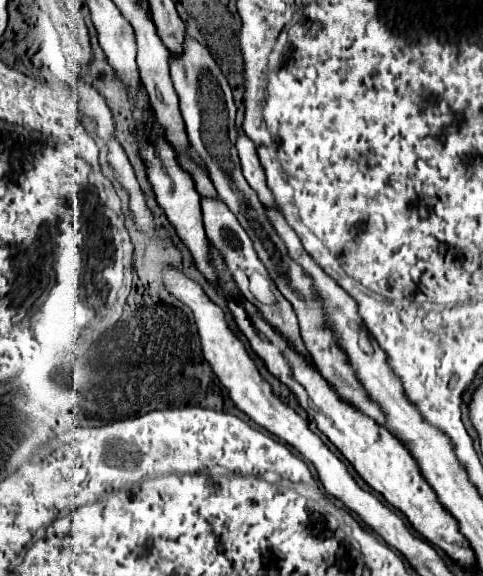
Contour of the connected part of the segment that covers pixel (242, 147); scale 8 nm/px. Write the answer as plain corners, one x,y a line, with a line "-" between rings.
239,134
239,136
237,136
237,142
235,142
235,148
237,148
239,160
241,160
243,176
245,176
245,180
249,182
249,186
257,192
257,196
259,196
259,200
261,200
263,204
271,204
271,206
275,208
275,204
273,204
273,196
271,196
271,192
269,192
269,188
267,188
267,184
265,184
265,174
263,174
263,168
261,168
261,164
259,164
259,158
257,158
257,152
255,152
253,142
251,142
245,134

